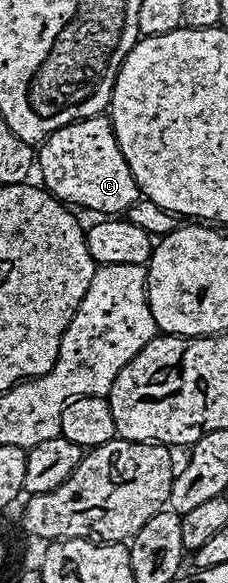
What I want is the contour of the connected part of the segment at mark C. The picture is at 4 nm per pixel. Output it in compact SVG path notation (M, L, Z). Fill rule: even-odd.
M106 114L89 116L51 132L45 140L41 141L37 149L36 168L38 172L42 171L41 183L51 196L70 206L79 204L80 207L87 208L90 212L98 212L94 214L101 214L106 218L121 217L140 199L138 183L116 142L114 127L109 115Z

